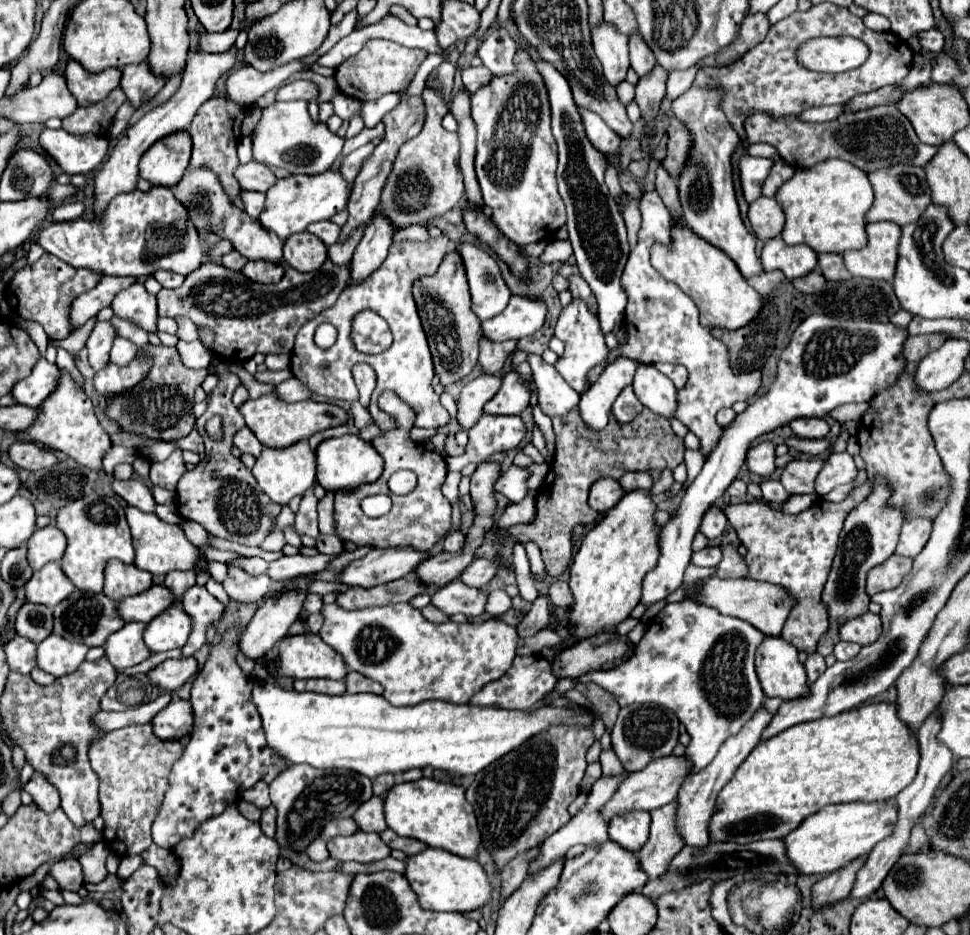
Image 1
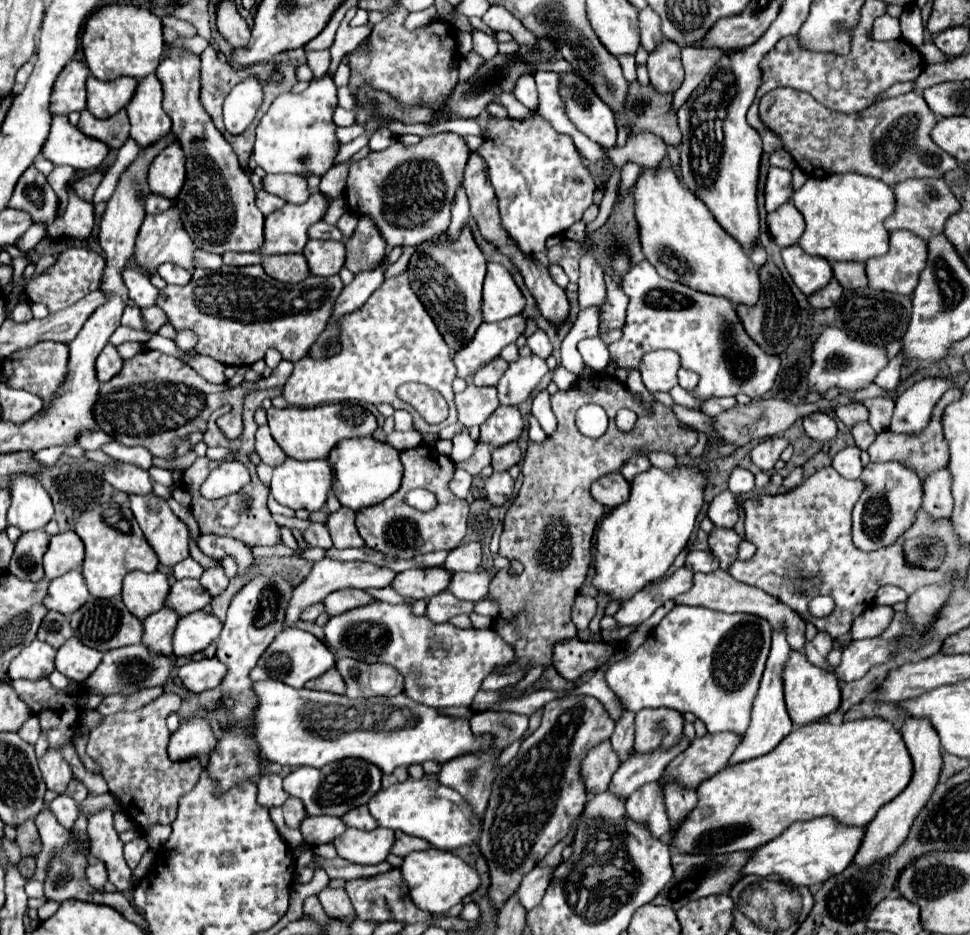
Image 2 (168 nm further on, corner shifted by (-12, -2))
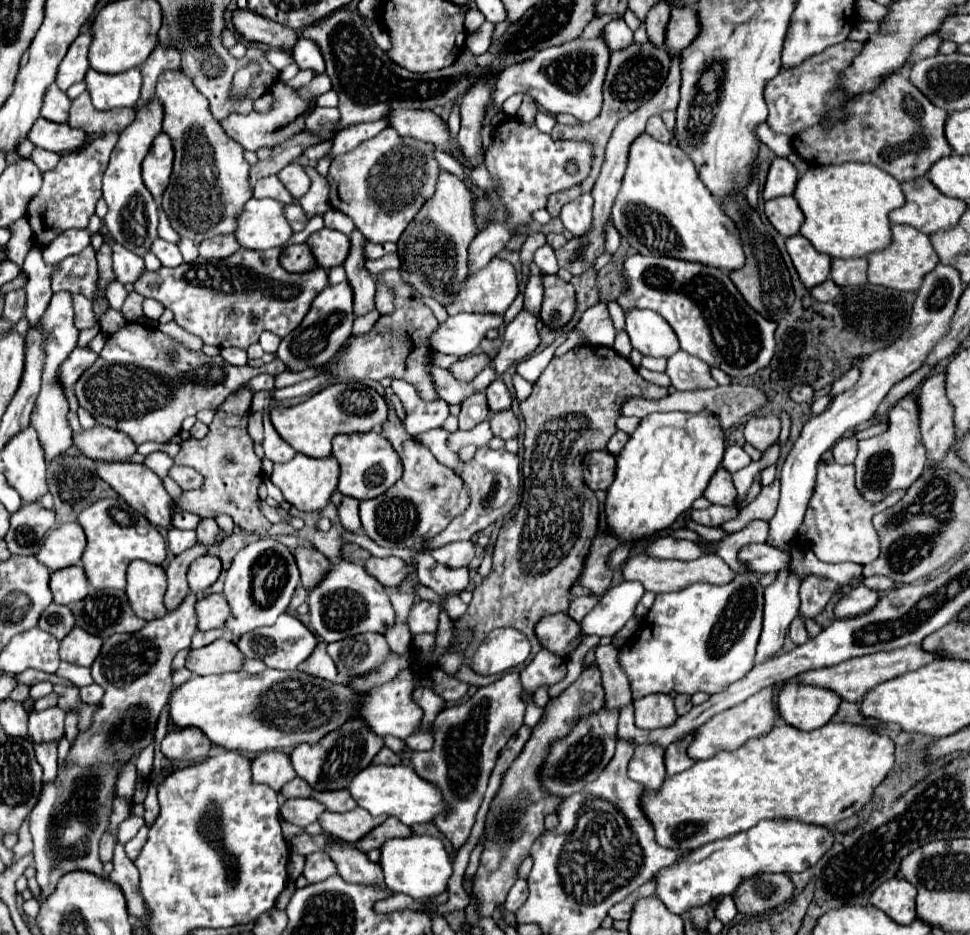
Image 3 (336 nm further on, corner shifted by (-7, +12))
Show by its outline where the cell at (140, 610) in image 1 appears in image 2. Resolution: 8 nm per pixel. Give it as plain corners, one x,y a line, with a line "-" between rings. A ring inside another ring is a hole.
192,578
176,580
176,584
170,588
164,600
164,608
172,608
180,616
202,610
208,604
210,604
208,592
200,586
198,580
192,580

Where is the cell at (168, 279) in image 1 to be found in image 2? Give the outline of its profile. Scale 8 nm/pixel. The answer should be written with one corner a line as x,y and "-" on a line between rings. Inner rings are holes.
164,264
156,270
168,284
176,284
176,286
184,286
190,282
192,278
192,272
180,268
180,266
174,266
174,264

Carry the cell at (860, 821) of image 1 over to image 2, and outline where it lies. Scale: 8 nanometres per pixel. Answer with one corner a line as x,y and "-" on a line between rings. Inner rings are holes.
822,816
808,822
796,822
788,830
784,830
778,838
760,846
750,858
750,862
744,866
742,876
778,874
784,880
788,880
792,886
808,886
808,888
824,884
824,880
844,872
844,868
852,864
864,840
864,832
866,832
866,826
852,828
852,826
840,824
840,820
834,820
834,816

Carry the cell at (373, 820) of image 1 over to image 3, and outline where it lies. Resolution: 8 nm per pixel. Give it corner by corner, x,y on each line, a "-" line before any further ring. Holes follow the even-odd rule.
325,790
325,792
315,792
313,798
319,798
319,802
329,810
329,812
347,812
357,806
357,802
351,798
347,790

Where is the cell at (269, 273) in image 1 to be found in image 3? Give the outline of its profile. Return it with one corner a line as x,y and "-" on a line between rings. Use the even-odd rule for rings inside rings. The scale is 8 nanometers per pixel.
293,244
283,250
281,266
285,266
287,272
305,274
305,272
315,270
317,262
315,262
315,256
311,254
311,248
307,244

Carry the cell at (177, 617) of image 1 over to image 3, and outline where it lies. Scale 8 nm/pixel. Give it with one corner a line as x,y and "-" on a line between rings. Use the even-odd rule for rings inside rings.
209,594
203,600
199,600
195,608
197,608
197,618
199,618
199,630
221,628
231,614
223,594

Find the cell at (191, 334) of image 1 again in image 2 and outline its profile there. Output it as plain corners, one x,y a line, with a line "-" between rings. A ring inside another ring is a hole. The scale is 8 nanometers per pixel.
184,330
184,332
178,332
176,334
176,340
174,340
180,348
194,348
194,344
196,344
196,334
194,332
188,332
188,330

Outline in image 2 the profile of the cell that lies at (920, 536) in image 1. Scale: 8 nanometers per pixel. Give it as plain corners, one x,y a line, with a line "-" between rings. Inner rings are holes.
948,468
930,474
924,482
922,510
936,522
950,518
952,514
952,494
950,494
950,472

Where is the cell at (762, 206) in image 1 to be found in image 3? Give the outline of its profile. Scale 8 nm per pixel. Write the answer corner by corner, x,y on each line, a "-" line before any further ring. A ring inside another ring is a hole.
793,196
767,200
765,202
765,214
767,214
769,222
775,226
775,230
785,238
795,236
805,220
805,216
799,212
797,200

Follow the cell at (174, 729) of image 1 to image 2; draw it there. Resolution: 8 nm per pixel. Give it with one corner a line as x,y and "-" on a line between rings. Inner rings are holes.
188,718
180,722
180,728
170,736
168,756
172,760
188,760
200,754
210,754
216,746
216,734
204,718

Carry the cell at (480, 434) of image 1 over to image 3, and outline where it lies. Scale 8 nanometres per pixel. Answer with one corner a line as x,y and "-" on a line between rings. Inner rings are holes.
499,376
491,382
491,386
487,386
485,392
487,392
487,402
491,412
501,412
511,408
511,394

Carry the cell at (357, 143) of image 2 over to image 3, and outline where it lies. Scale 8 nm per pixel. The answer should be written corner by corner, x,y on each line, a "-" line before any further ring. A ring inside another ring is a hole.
332,141
320,143
315,146
308,147
305,150
304,155
309,160
319,160
319,159
325,157
330,152
332,146
333,146

